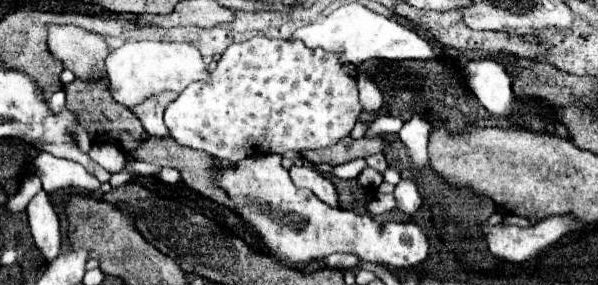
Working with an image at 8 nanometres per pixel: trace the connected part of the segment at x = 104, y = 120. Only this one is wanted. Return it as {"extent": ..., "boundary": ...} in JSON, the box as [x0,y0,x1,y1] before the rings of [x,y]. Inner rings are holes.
{"extent":[64,79,148,155],"boundary":[[[74,79],[74,83],[64,87],[64,93],[66,93],[66,105],[70,107],[70,111],[78,113],[80,125],[86,129],[92,143],[114,143],[118,149],[122,149],[124,153],[130,155],[148,137],[148,133],[144,131],[138,117],[130,109],[118,105],[110,97],[108,85],[104,81],[84,83],[82,79]]]}

